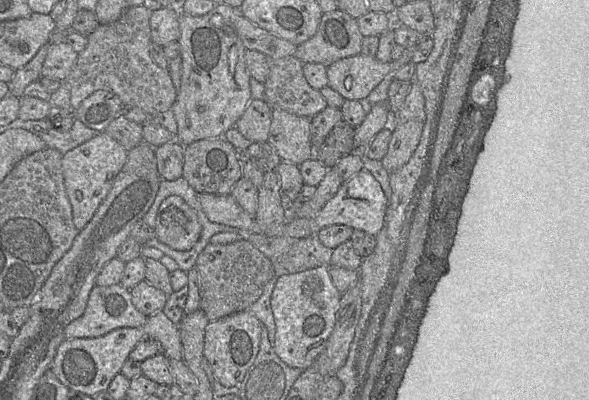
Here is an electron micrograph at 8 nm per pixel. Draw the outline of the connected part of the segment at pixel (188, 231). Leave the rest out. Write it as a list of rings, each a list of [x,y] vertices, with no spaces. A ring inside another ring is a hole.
[[[169,196],[156,215],[155,237],[174,250],[188,251],[201,235],[196,212],[179,196]]]

